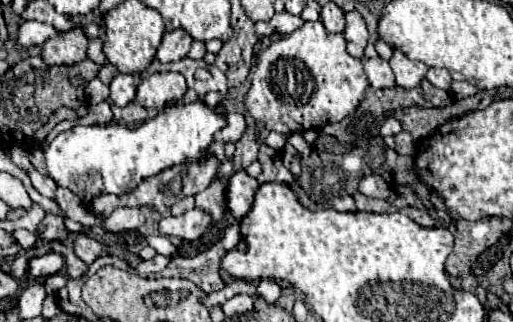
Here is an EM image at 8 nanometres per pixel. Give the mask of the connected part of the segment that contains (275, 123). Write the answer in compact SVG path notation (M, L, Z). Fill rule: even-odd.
M304 22L302 28L270 44L260 54L252 86L242 102L256 124L290 136L344 120L364 100L366 88L362 62L346 52L344 36L326 32L322 22Z

